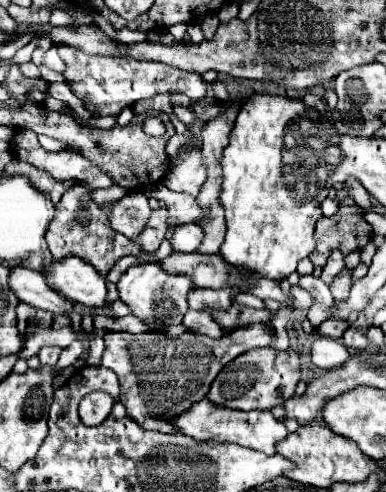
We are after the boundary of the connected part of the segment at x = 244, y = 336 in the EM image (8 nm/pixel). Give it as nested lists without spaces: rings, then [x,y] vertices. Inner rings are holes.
[[[260,323],[254,327],[236,329],[222,339],[212,339],[200,333],[164,337],[152,333],[130,335],[110,331],[104,335],[106,349],[102,355],[102,365],[116,373],[122,387],[120,401],[124,403],[128,415],[136,423],[142,423],[146,417],[164,419],[186,413],[192,403],[206,397],[212,381],[226,363],[254,347],[270,347],[274,339],[276,337],[272,337],[272,333]]]

